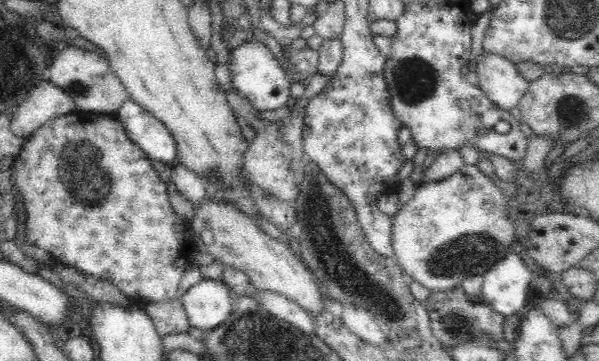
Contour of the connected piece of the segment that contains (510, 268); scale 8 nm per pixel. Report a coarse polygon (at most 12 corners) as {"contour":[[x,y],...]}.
{"contour":[[505,254],[482,274],[480,300],[515,320],[527,304],[531,266]]}

